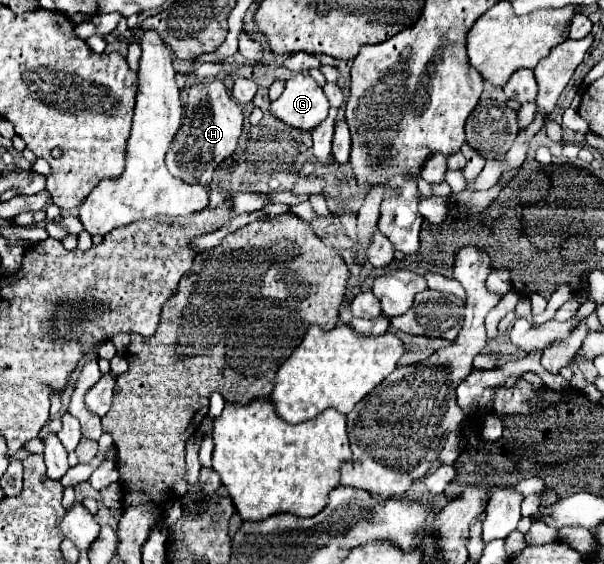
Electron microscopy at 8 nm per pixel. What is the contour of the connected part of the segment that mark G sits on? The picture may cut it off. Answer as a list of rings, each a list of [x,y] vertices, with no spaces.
[[[298,73],[290,77],[286,81],[284,93],[270,105],[270,113],[276,119],[306,133],[318,127],[326,119],[328,111],[328,97],[308,73]]]

